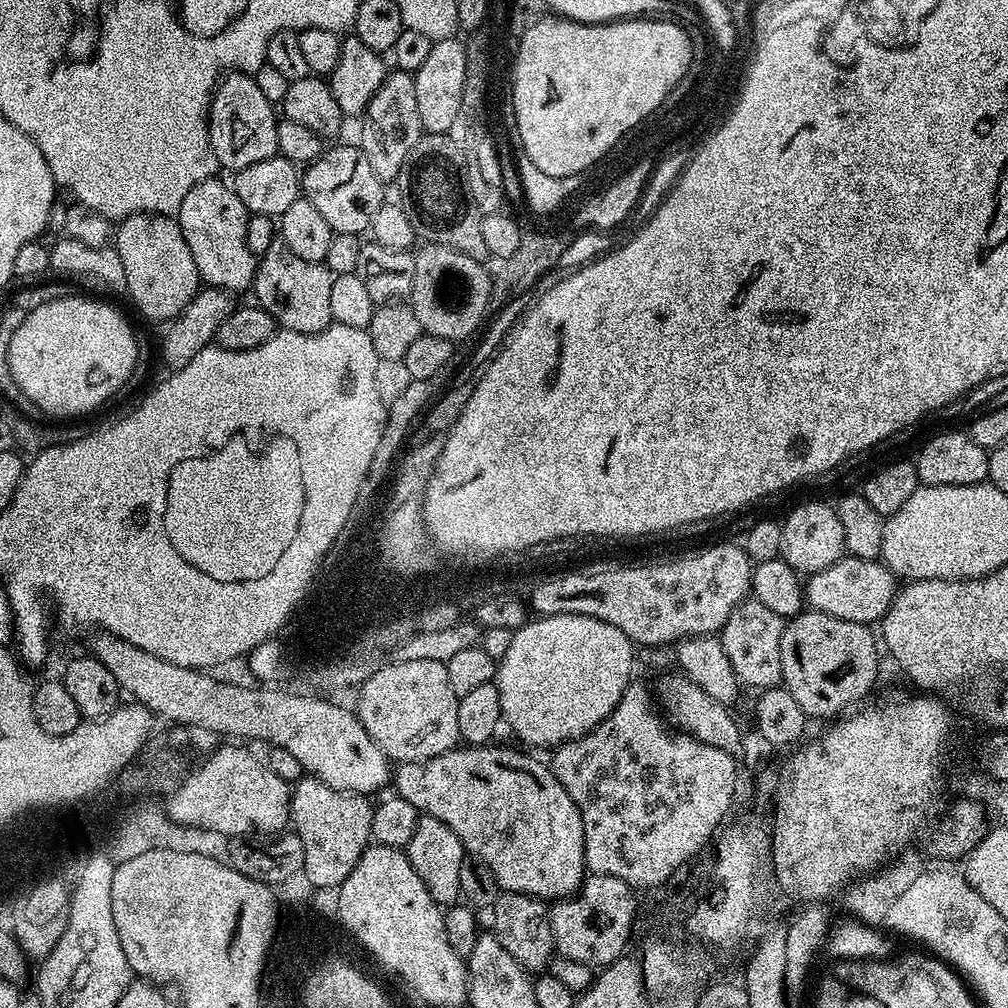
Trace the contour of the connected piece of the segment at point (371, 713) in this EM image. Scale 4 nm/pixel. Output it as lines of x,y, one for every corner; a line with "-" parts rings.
402,662
386,665
378,670
358,689
360,697
356,700
354,711
359,716
364,729
374,738
374,742
392,762
425,760
434,758
443,752
450,752
461,743
458,730
458,702
460,697
454,694
450,686
450,674
447,664
438,662

